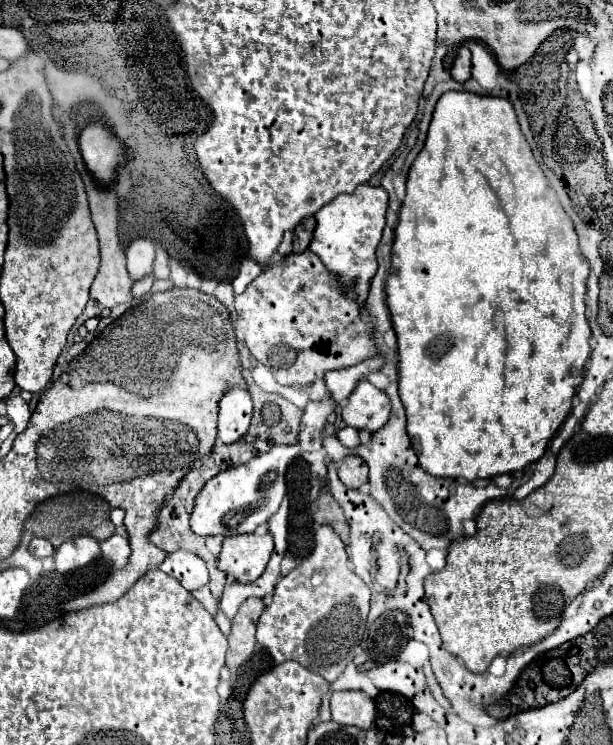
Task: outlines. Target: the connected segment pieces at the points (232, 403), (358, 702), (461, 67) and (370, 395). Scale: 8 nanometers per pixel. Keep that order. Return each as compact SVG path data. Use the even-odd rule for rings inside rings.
M230 387L222 395L218 413L218 437L224 443L236 443L250 425L240 425L240 417L252 417L252 399L248 389Z
M356 689L332 693L330 709L332 709L332 721L340 725L370 729L376 719L376 713L372 713L372 697Z
M460 47L458 51L458 57L452 65L452 77L458 81L458 83L464 83L470 79L470 69L472 69L472 61L470 61L470 51L466 47Z
M360 381L356 393L352 393L352 397L348 397L348 405L342 407L342 419L348 427L354 427L354 429L366 429L370 433L376 433L380 431L388 419L390 419L390 413L392 413L392 405L390 405L390 399L384 391L380 391L378 387L374 387L372 383L368 381Z

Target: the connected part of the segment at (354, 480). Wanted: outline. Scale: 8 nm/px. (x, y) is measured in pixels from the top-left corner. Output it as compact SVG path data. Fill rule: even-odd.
M350 455L338 465L338 477L348 489L360 489L368 481L368 465L358 455Z

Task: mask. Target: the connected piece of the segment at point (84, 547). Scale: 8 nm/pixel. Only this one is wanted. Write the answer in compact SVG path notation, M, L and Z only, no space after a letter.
M76 537L76 539L66 541L64 545L60 545L56 549L56 553L54 553L56 571L68 573L68 571L80 569L80 567L88 565L90 561L94 561L98 555L100 555L100 547L98 547L96 539Z

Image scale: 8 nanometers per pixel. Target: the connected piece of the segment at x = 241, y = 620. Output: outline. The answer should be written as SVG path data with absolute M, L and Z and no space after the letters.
M248 599L240 605L236 617L232 619L232 629L228 635L228 653L226 653L226 667L236 669L244 665L254 653L254 633L260 613L264 611L262 599Z

